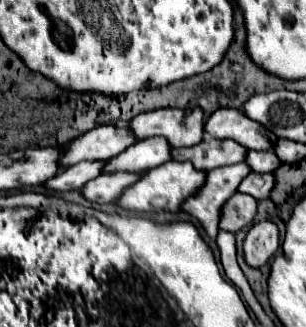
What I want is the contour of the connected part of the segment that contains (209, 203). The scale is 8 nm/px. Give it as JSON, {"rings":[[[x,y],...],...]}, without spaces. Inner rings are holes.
{"rings":[[[237,163],[231,167],[217,167],[217,171],[207,171],[207,181],[203,189],[183,203],[183,211],[197,217],[211,239],[219,233],[219,221],[223,205],[231,195],[237,193],[239,183],[251,173],[247,163]]]}

